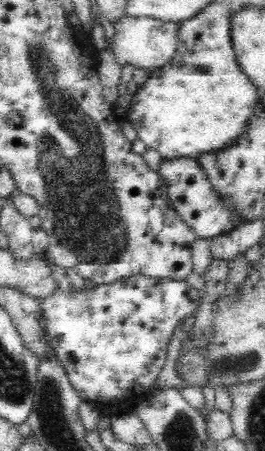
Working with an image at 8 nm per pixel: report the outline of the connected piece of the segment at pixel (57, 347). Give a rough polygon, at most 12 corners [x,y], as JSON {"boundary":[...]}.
{"boundary":[[132,276],[41,302],[59,364],[111,417],[160,391],[188,282]]}

